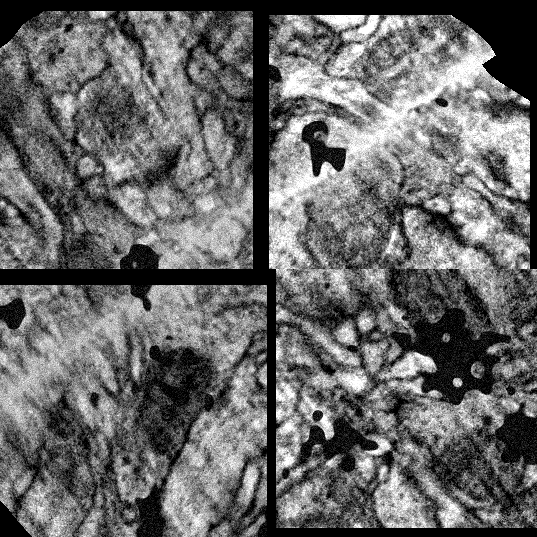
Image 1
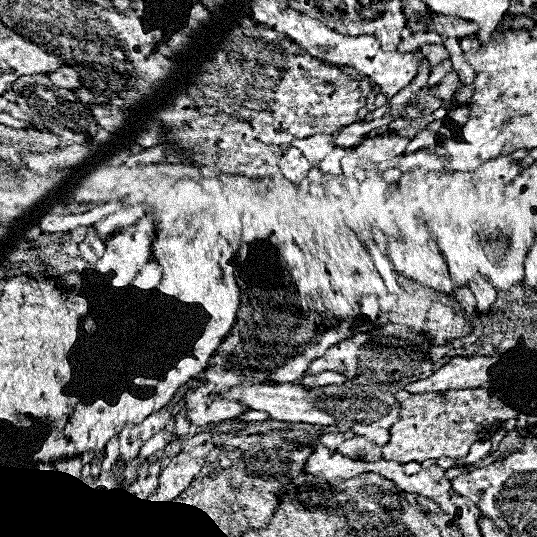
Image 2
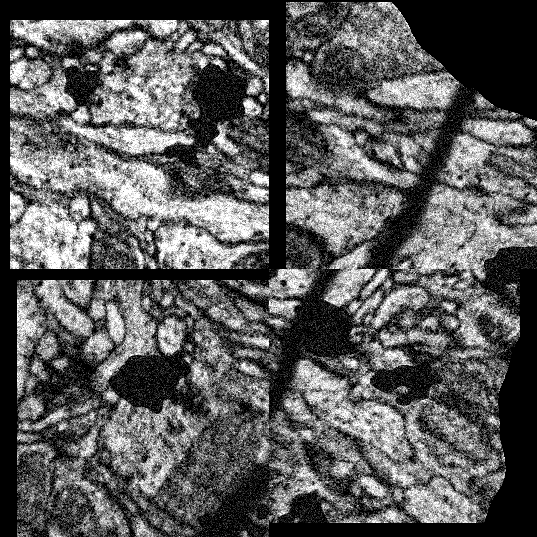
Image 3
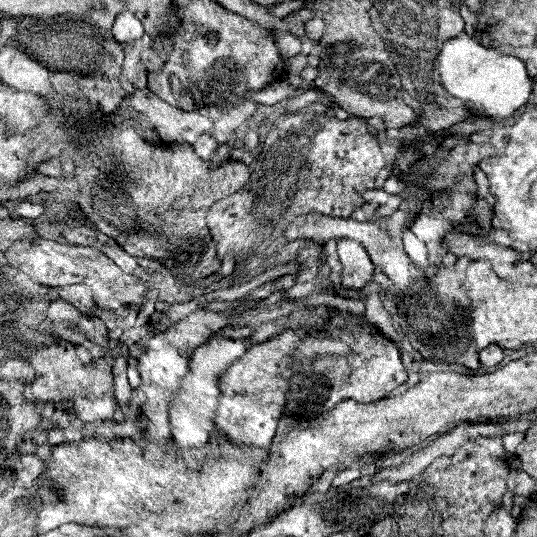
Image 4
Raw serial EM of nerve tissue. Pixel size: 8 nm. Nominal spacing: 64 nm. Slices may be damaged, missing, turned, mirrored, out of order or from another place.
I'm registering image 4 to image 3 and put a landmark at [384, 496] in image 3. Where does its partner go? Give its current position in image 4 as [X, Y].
[14, 207]

